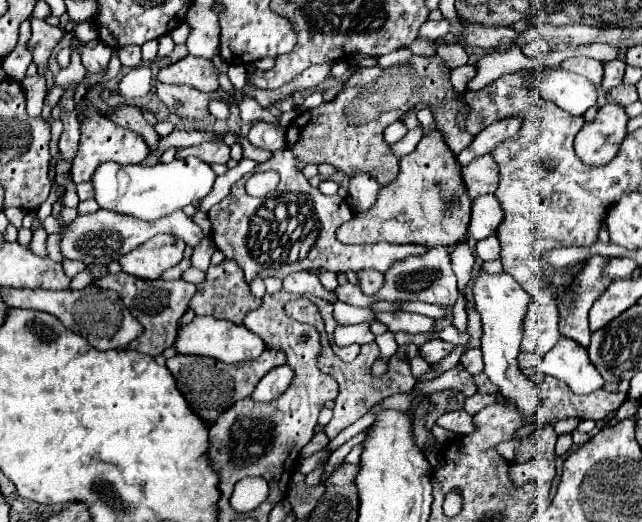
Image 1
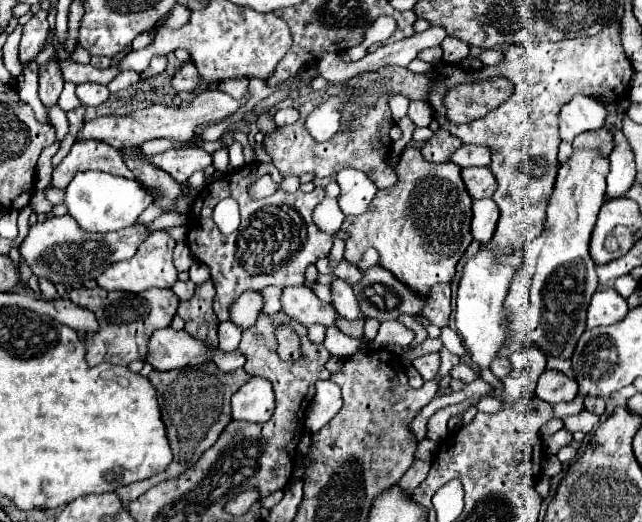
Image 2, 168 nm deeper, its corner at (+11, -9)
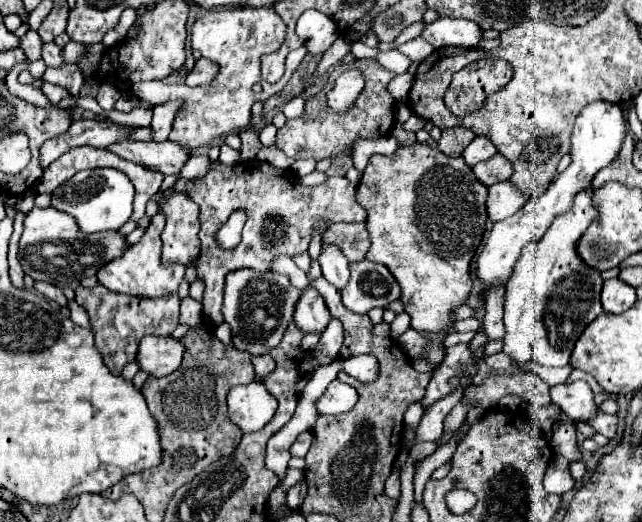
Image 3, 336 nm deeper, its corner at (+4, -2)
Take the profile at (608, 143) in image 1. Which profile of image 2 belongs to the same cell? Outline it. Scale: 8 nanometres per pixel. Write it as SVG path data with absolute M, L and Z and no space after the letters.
M575 149L573 155L559 167L557 183L547 207L545 231L523 245L523 265L515 273L507 299L505 311L509 311L509 345L515 343L535 343L547 355L569 357L577 345L577 339L585 331L585 313L591 301L591 295L597 291L597 273L595 263L589 255L589 239L597 219L597 213L605 201L605 179L609 173L609 157L599 149Z

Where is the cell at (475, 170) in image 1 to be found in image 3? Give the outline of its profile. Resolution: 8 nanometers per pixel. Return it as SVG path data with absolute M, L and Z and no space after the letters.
M494 154L492 158L476 164L472 170L484 186L492 186L500 180L508 180L514 174L514 168L512 168L510 160L506 160L502 154Z

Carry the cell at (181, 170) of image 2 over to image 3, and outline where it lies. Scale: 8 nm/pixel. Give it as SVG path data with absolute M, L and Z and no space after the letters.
M120 140L120 142L110 144L106 150L134 164L158 170L164 176L180 174L182 164L188 160L188 152L184 152L184 148L176 148L176 144L172 144L170 140L166 142Z

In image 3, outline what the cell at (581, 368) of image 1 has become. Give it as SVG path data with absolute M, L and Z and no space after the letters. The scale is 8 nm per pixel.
M582 380L572 384L558 384L550 390L552 402L558 404L574 422L590 424L596 418L598 404L594 402L594 394L590 386Z

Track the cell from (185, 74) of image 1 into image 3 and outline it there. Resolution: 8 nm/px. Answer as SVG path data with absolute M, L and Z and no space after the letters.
M200 58L194 66L194 70L190 72L190 76L186 78L186 84L188 86L206 86L206 84L212 84L216 76L218 76L218 64L214 64L212 60Z

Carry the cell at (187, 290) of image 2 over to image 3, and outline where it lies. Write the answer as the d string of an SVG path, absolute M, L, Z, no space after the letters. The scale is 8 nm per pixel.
M192 298L182 300L182 304L180 304L180 324L188 326L188 330L194 330L194 328L204 324L200 302L196 302Z

